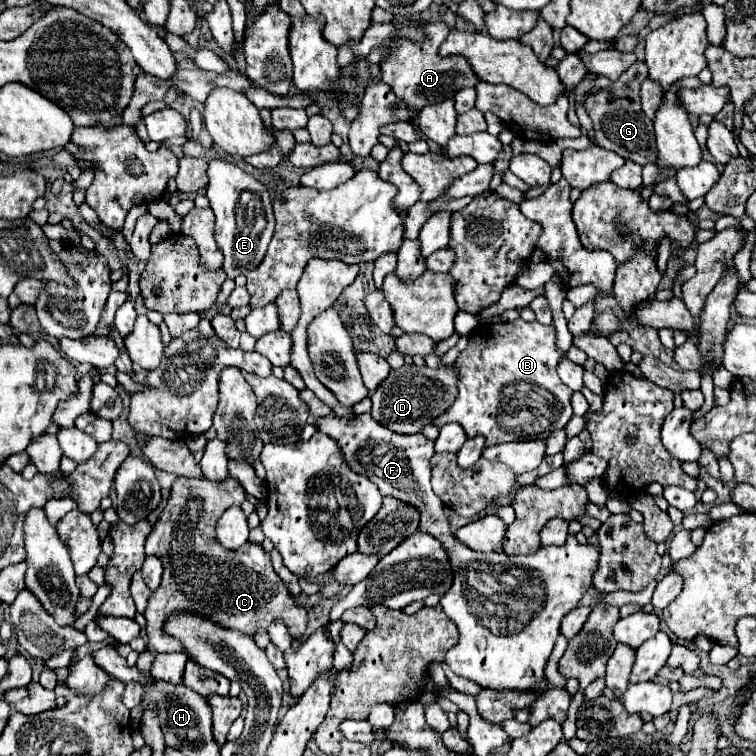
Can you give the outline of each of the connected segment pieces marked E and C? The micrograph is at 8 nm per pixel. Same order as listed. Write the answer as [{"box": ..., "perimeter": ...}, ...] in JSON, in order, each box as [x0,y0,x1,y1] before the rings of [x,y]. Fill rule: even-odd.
[{"box":[207,157,275,279],"perimeter":[[[219,157],[209,161],[207,167],[207,197],[211,201],[211,209],[217,217],[215,223],[215,241],[223,253],[223,271],[227,273],[229,279],[235,279],[241,273],[247,273],[251,269],[255,269],[261,259],[265,257],[267,245],[273,237],[275,231],[275,217],[273,217],[273,207],[271,207],[271,197],[267,187],[257,181],[255,177],[251,177],[249,173],[245,173],[243,169],[239,169],[233,163],[227,163]],[[251,193],[251,213],[247,213],[247,205],[241,201],[241,197],[245,199]]]},{"box":[143,477,309,651],"perimeter":[[[187,477],[175,479],[169,501],[145,543],[145,555],[157,555],[163,563],[161,587],[151,593],[149,607],[143,613],[147,619],[149,645],[155,651],[177,651],[177,641],[163,631],[163,625],[171,615],[179,613],[199,615],[219,627],[229,627],[251,637],[255,637],[257,631],[267,631],[277,619],[287,625],[293,639],[305,633],[309,619],[307,609],[301,607],[285,583],[281,583],[281,577],[273,571],[269,553],[249,541],[237,551],[229,551],[213,539],[215,521],[221,513],[243,501],[245,491],[241,483],[231,477],[223,483]]]}]

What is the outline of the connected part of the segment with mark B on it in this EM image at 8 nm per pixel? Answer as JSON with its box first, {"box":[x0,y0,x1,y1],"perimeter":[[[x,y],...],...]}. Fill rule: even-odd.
{"box":[433,319,573,445],"perimeter":[[[515,319],[477,327],[455,361],[459,367],[459,395],[433,425],[441,427],[455,421],[465,429],[467,437],[483,435],[487,445],[547,439],[555,429],[563,429],[573,415],[569,403],[573,391],[569,391],[557,375],[561,357],[563,353],[555,345],[553,325],[547,327],[537,321],[527,323]]]}

